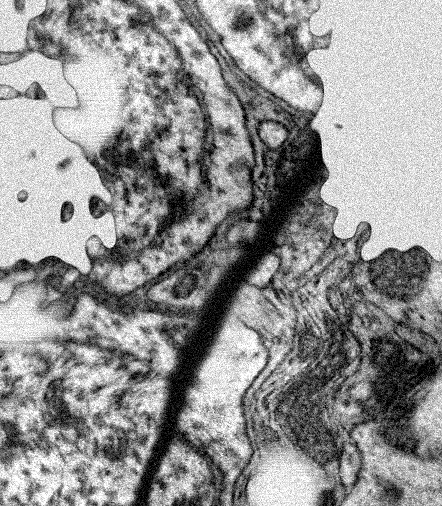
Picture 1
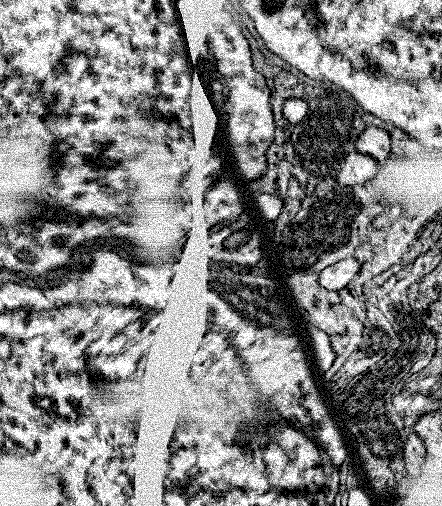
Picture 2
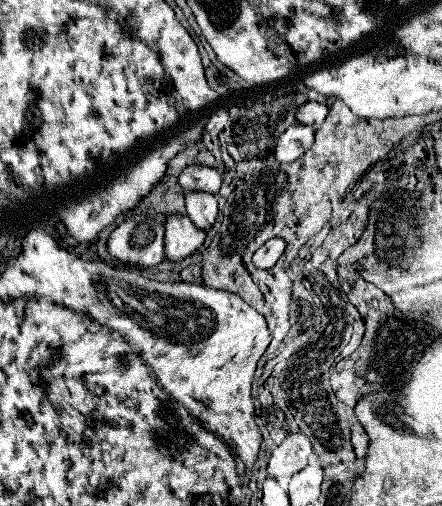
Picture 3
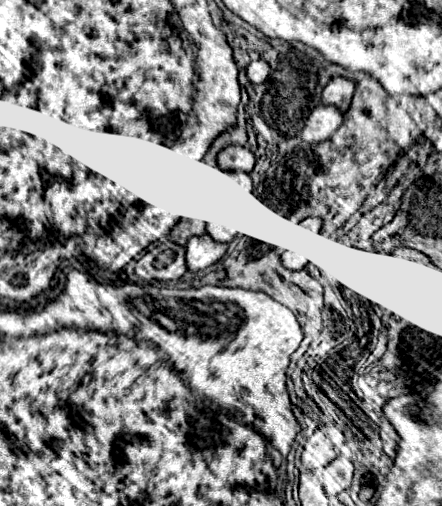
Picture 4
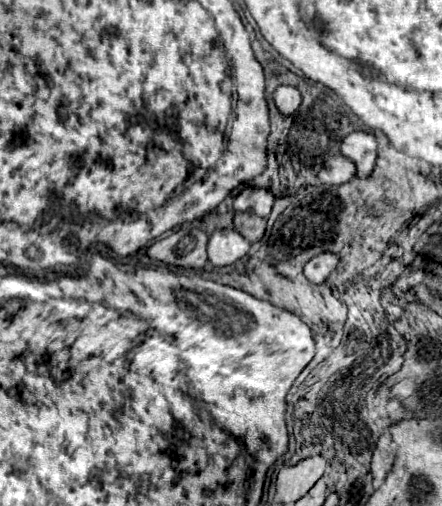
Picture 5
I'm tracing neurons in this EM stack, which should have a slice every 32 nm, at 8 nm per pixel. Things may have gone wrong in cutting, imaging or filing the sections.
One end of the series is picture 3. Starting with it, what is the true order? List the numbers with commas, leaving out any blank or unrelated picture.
3, 4, 2, 1, 5

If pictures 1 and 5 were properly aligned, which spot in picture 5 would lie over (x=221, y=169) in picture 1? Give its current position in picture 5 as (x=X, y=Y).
(x=239, y=135)

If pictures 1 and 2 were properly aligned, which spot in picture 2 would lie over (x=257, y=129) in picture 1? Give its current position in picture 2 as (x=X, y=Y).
(x=278, y=106)

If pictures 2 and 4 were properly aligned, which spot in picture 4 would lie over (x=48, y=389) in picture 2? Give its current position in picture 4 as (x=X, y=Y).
(x=19, y=425)

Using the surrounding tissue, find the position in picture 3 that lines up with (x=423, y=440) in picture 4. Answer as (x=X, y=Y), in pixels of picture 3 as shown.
(x=396, y=447)

